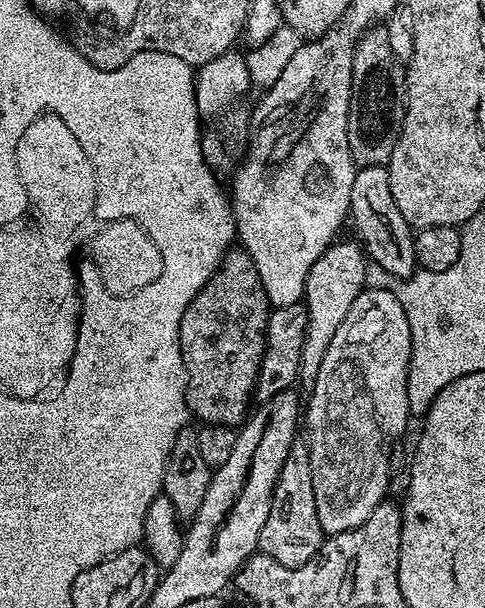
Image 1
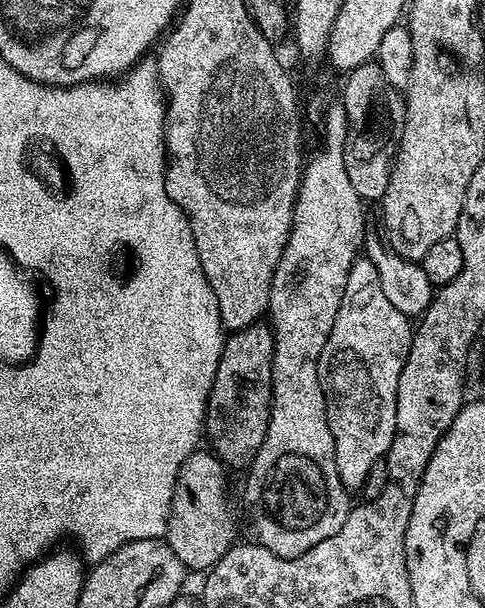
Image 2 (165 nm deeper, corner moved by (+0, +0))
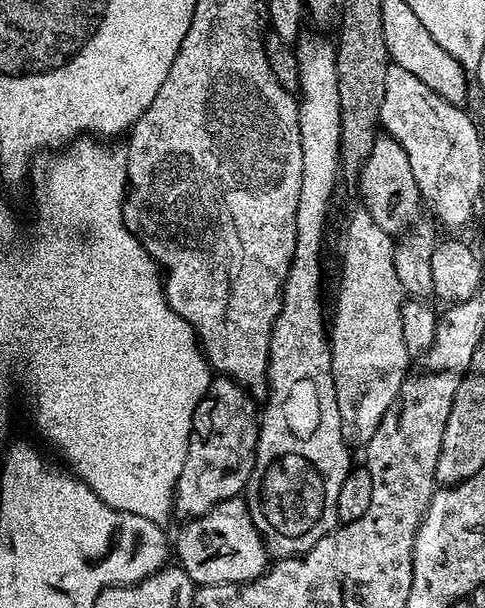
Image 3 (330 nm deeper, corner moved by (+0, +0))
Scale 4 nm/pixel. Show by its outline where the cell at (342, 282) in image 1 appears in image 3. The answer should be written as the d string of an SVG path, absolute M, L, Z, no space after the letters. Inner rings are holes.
M308 36L295 45L294 51L300 71L300 88L298 91L298 103L300 113L298 114L298 130L302 134L302 190L298 194L298 222L296 223L296 245L294 246L294 258L290 270L286 274L284 283L284 293L282 294L282 306L278 318L272 327L270 334L270 354L268 355L268 383L266 385L266 397L268 401L262 404L262 411L259 413L260 437L256 443L256 461L254 470L248 479L246 489L246 499L250 518L254 522L256 529L260 531L260 536L264 539L264 546L273 557L283 558L286 556L298 556L301 552L310 550L317 544L327 532L333 531L338 524L338 490L342 490L342 482L346 482L346 474L354 467L354 460L348 453L350 449L349 441L342 430L342 418L338 414L338 398L334 390L334 378L332 377L332 346L330 343L330 332L326 327L326 316L324 320L324 235L328 232L328 215L332 212L332 195L336 192L336 183L341 183L342 173L340 170L340 135L342 134L342 114L340 113L340 103L338 102L338 66L336 65L337 45L327 40L324 36Z

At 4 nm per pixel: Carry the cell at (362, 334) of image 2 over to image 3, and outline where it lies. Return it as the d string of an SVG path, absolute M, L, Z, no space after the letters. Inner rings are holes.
M367 210L359 211L353 214L352 221L349 222L348 229L344 232L344 269L340 272L340 297L336 300L336 317L333 320L331 317L330 320L330 343L332 346L332 377L334 378L334 390L338 398L338 414L342 418L342 430L344 431L345 437L353 445L363 446L368 443L368 439L372 437L374 430L378 430L378 422L382 422L386 410L390 410L390 406L394 402L394 398L398 394L402 382L408 376L410 371L410 357L406 350L406 338L402 338L402 310L400 309L400 305L404 303L406 293L400 286L400 279L394 266L394 250L396 249L396 245L390 233L382 230L382 226L378 226L378 222L374 222L374 218Z

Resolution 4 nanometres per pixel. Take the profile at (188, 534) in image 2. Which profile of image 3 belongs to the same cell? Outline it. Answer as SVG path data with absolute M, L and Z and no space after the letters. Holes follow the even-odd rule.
M235 496L218 502L204 516L193 516L185 524L174 536L174 556L193 584L247 584L269 567L270 553L250 518L247 499Z

